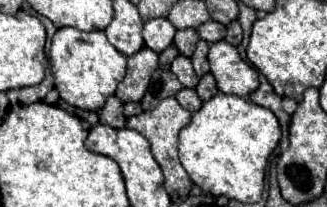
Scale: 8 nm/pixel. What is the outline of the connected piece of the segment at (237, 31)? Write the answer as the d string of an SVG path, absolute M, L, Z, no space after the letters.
M233 20L233 22L227 26L227 36L225 36L225 40L227 40L229 44L233 44L233 46L239 46L239 44L241 44L241 26L239 26L237 20Z

